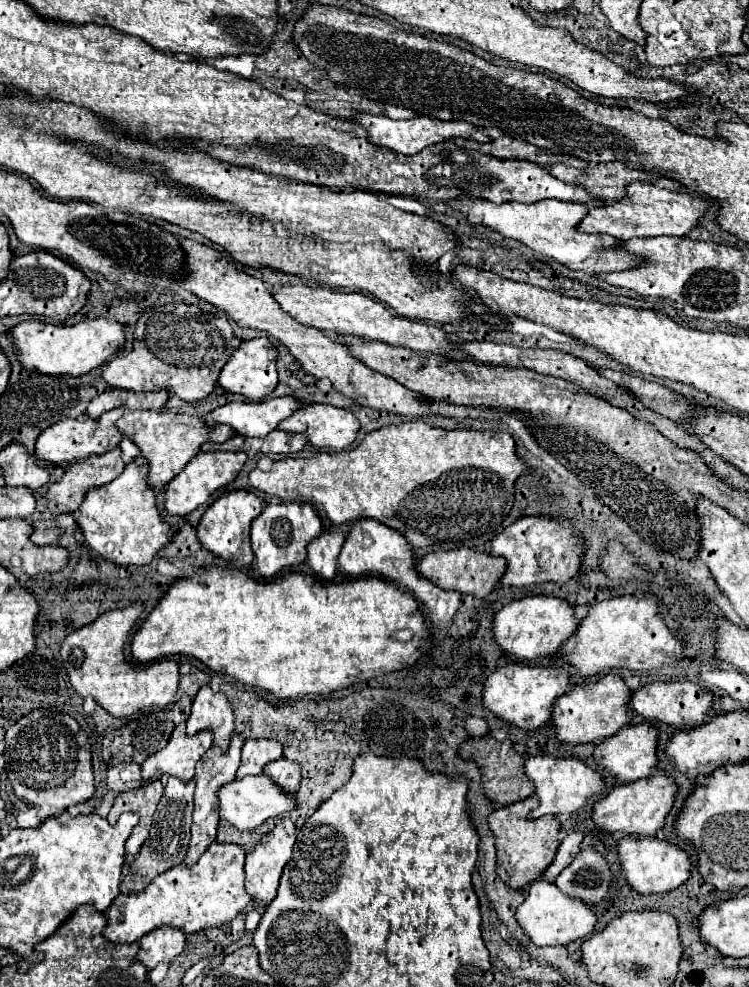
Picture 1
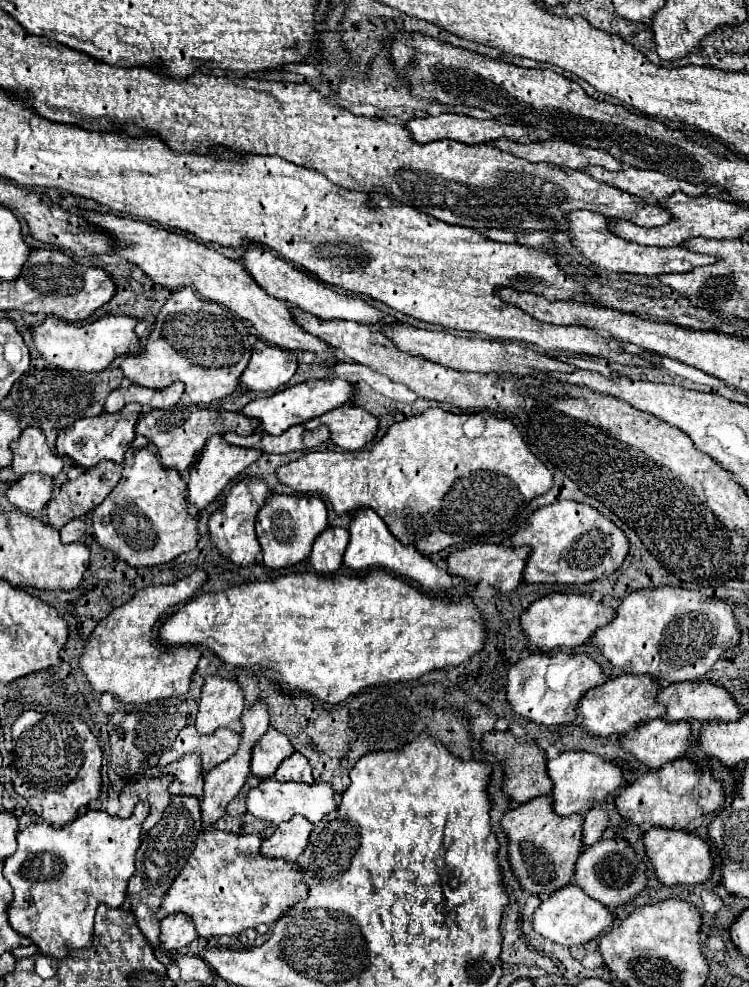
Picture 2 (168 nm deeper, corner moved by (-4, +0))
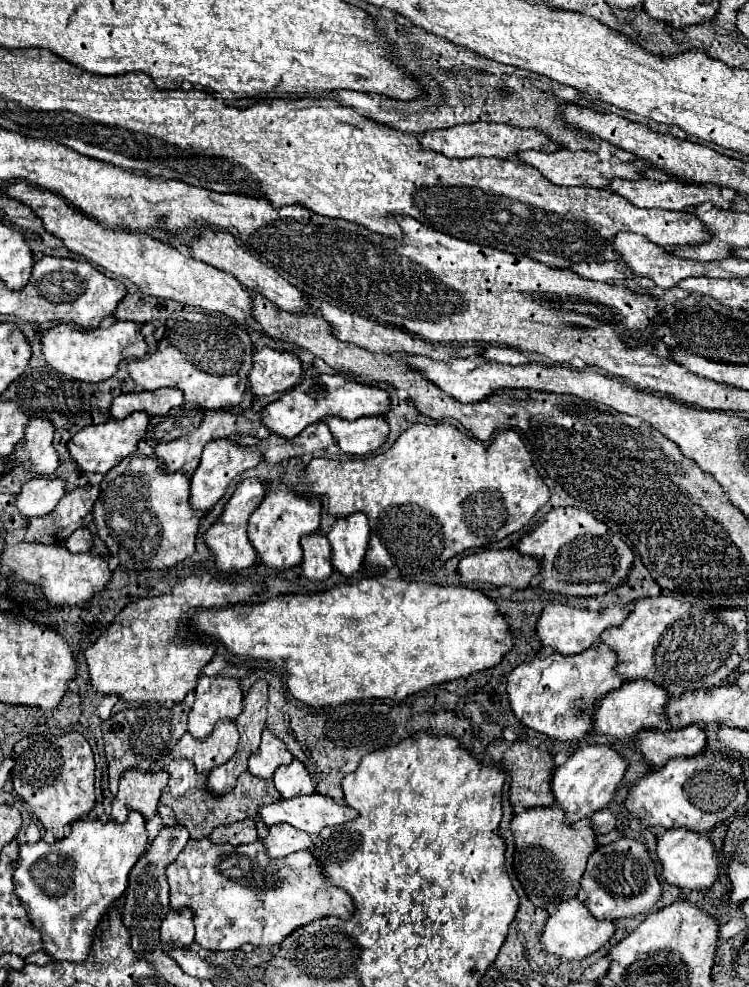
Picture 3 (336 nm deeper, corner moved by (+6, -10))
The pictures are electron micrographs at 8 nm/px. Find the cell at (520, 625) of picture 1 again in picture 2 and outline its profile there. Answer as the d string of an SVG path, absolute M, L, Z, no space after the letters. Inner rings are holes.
M552 593L534 601L528 611L522 615L520 623L534 647L540 651L552 651L558 647L578 647L584 645L596 629L608 625L616 615L616 609L604 605L602 601L592 599L590 595L574 593Z

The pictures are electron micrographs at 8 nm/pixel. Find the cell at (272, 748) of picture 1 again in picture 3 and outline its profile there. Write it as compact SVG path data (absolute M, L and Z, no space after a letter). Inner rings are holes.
M264 729L258 751L252 753L252 757L248 759L248 771L256 777L272 779L276 767L288 765L288 763L292 763L292 759L294 757L286 749L286 745L282 745L282 741L278 741L278 737L274 737L268 729Z

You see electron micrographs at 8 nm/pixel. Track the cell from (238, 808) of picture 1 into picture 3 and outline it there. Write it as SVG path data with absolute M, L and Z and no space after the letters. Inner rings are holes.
M320 793L296 799L280 799L258 807L258 817L266 827L290 823L292 827L310 835L318 835L320 829L328 825L342 825L356 815L358 813L354 813L354 809L348 805L340 805L332 797Z

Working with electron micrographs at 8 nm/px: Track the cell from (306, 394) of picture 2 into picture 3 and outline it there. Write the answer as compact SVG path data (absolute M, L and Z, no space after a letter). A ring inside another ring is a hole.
M318 375L314 379L304 379L298 387L286 391L278 401L272 401L270 405L266 405L260 413L260 419L270 429L270 433L276 433L278 437L284 437L284 439L292 439L304 427L320 421L326 415L354 421L364 415L386 413L388 403L390 403L388 393L378 387L368 387L354 379L344 379L340 375Z

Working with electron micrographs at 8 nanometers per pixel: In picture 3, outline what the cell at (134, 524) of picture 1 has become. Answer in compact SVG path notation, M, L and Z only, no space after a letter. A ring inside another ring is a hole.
M130 455L110 469L94 503L94 525L108 551L120 557L118 569L126 573L166 569L194 553L200 515L188 505L188 495L188 477L162 473L162 463L154 457Z

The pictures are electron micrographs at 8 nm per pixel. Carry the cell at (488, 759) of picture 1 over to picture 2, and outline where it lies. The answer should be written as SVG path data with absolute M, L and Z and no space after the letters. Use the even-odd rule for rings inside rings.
M492 731L482 737L482 747L484 747L484 751L492 753L498 761L506 761L504 791L516 803L526 803L532 797L548 795L552 791L552 779L546 773L546 753L534 741L524 741L520 737L514 737L512 733Z

